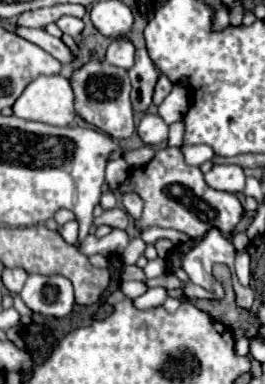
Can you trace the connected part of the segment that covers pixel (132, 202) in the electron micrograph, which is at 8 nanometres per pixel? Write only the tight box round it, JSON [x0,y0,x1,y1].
[122,193,142,221]

